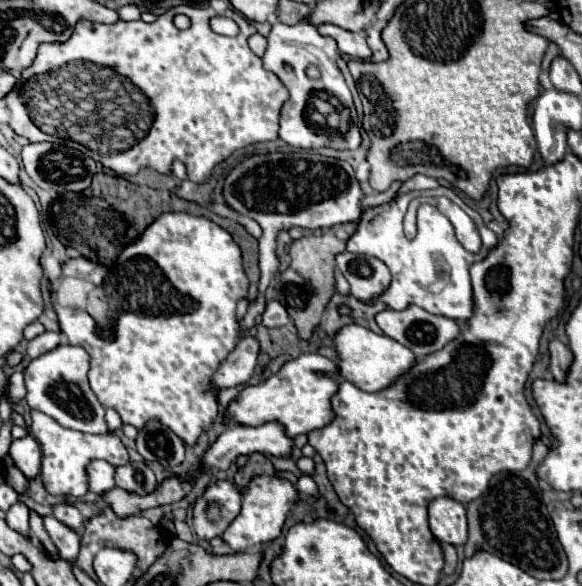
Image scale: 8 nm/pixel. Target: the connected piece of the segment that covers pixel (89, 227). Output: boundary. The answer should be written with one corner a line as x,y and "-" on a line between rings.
96,175
92,185
86,191
82,191
82,193
64,191
64,193
60,193
58,199
54,199
48,207
48,221
52,223
54,233
58,235
58,239
62,243
72,245
72,247
92,249
100,263
110,265
118,257
118,253
124,249
124,245
128,245
132,239
136,239
164,211
186,211
192,215
202,215
202,217
208,217
210,221
222,225
224,229
228,229
230,235
234,237
234,241
242,247
244,271
250,279
248,299
250,301
256,299
256,287
260,281
258,239
254,239
240,223
236,223
232,219
224,219
224,217
212,213
210,209
206,209
198,203
178,199
176,195
172,195
168,191
156,191
150,187
140,187
140,185
134,185
134,183
130,183
122,177
114,177
114,175

